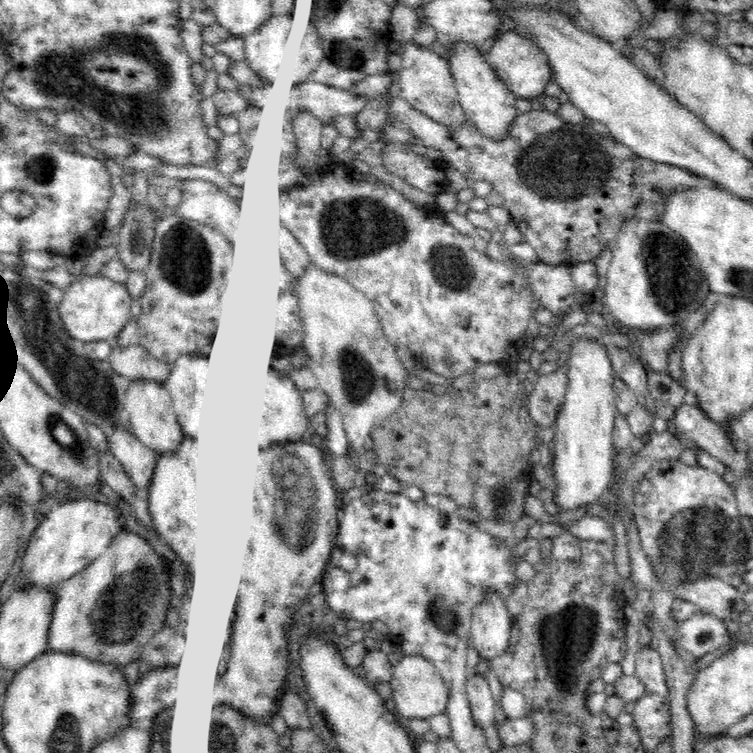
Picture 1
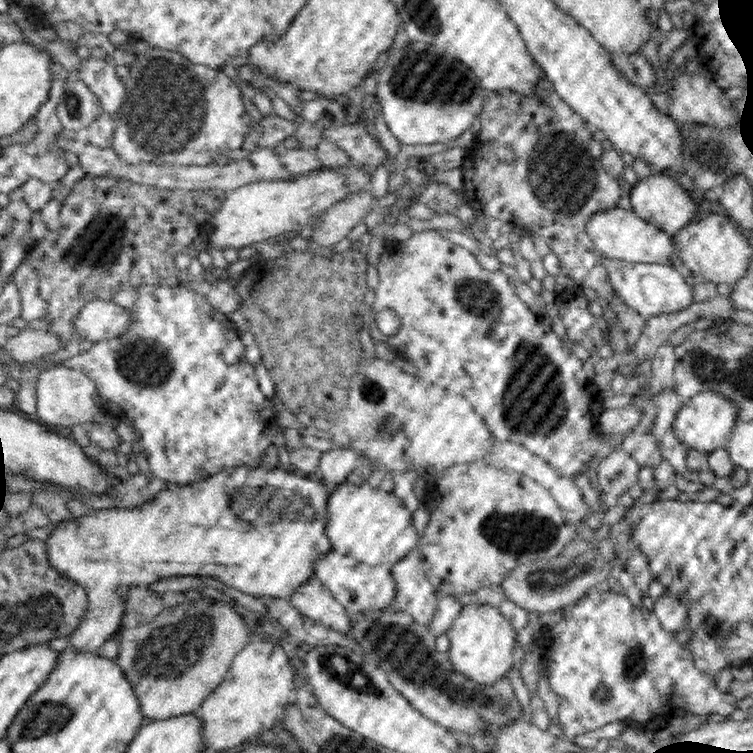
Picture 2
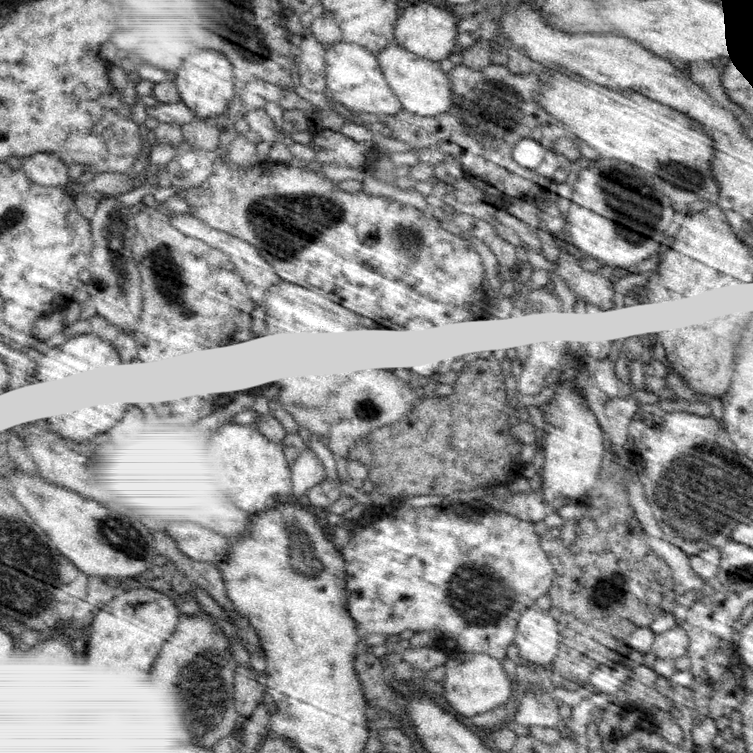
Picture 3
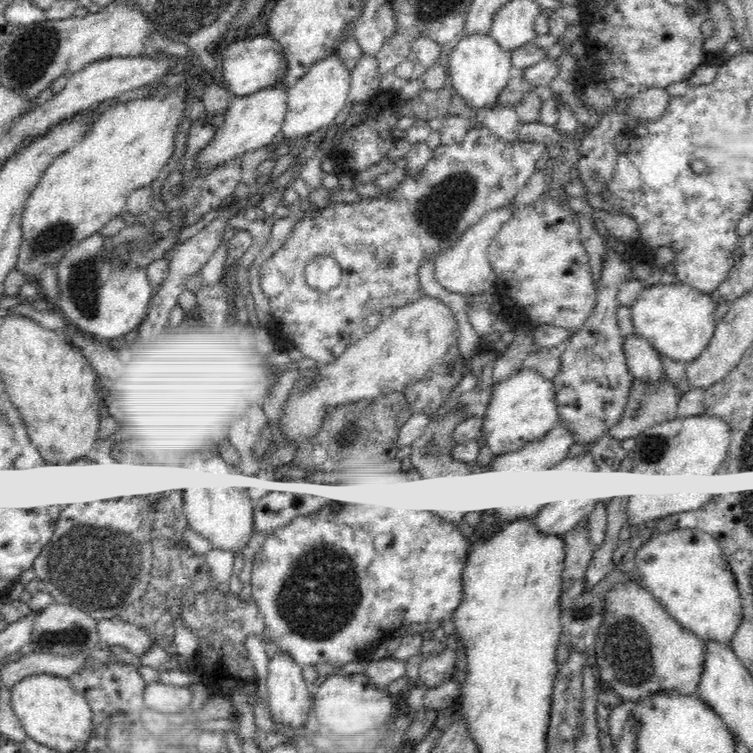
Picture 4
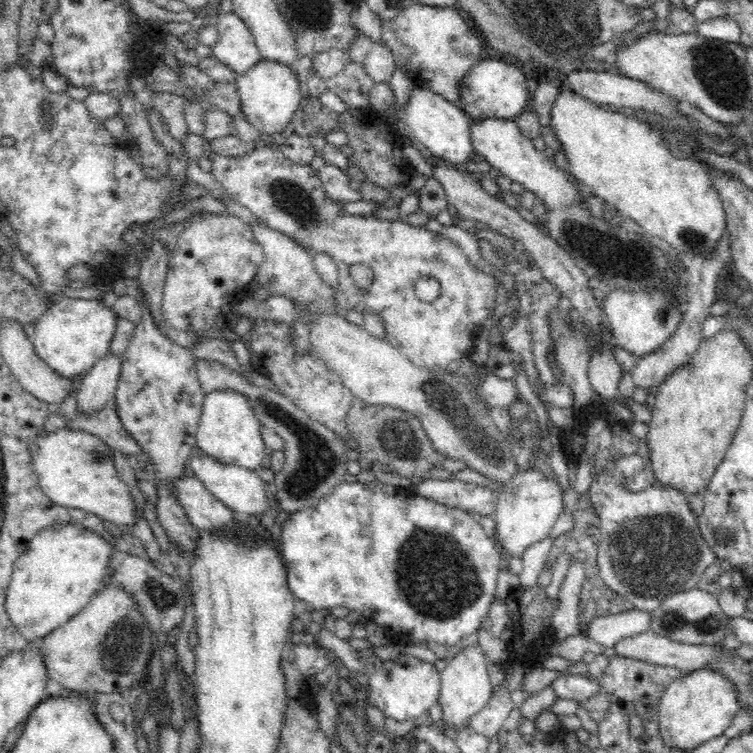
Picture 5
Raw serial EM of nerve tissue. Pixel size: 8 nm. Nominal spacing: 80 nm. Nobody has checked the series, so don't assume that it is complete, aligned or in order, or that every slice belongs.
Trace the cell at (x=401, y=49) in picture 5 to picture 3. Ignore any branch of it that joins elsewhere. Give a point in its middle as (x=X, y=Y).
(x=363, y=5)

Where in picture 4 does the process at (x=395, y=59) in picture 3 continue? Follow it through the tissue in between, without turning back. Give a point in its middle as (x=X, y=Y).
(x=252, y=121)

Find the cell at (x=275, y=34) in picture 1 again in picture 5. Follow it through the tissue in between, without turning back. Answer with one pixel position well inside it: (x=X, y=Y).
(x=269, y=92)

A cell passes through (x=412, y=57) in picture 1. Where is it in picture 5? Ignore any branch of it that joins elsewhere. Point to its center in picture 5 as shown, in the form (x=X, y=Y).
(x=441, y=126)

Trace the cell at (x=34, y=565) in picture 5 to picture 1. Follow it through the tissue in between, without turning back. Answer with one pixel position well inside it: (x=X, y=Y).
(x=75, y=533)

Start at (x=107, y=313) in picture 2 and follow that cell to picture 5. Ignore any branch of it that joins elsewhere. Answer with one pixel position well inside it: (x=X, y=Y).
(x=465, y=687)

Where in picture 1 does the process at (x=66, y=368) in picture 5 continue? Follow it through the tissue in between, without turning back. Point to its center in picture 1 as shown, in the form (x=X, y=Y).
(x=94, y=308)

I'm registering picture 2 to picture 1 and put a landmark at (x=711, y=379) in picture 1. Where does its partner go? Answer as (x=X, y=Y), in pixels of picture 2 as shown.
(x=327, y=61)

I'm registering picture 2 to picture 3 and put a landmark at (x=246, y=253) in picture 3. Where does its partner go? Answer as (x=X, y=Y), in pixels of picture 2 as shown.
(x=522, y=453)

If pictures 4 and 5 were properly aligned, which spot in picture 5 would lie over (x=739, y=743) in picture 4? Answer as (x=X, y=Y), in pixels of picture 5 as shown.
(x=14, y=733)

